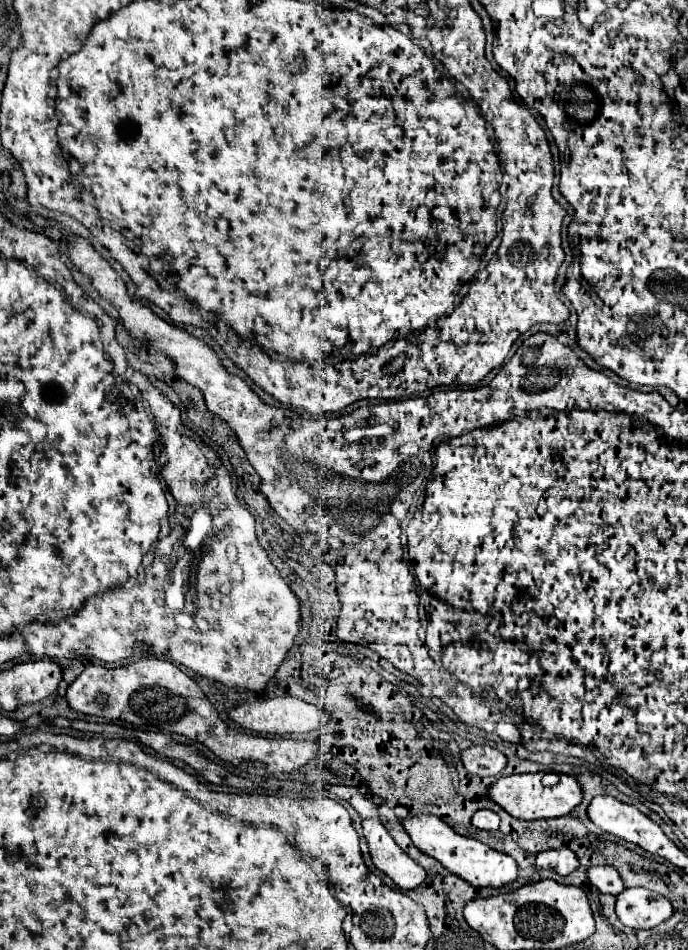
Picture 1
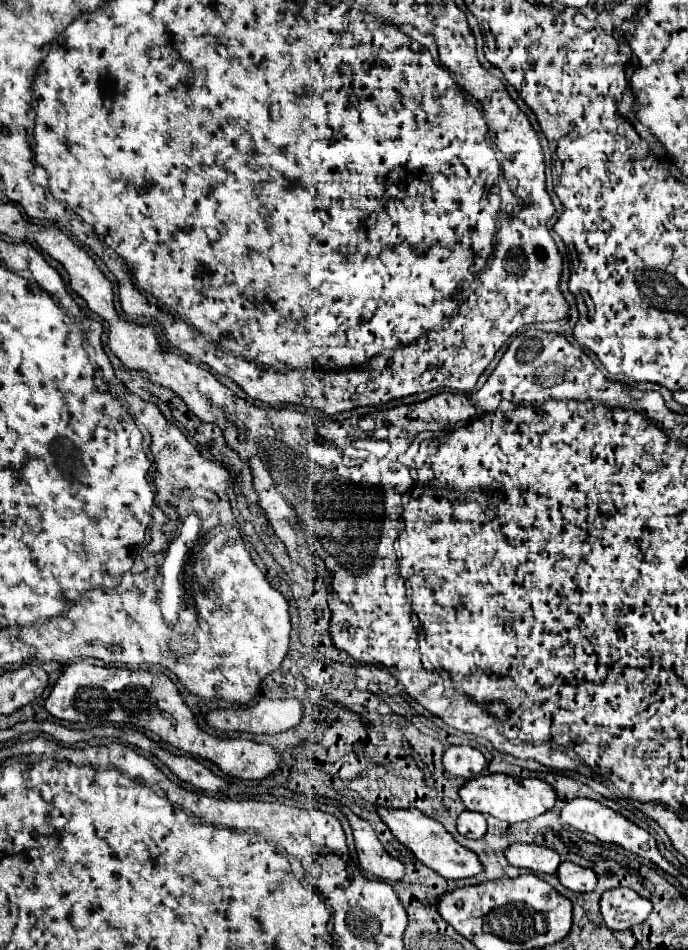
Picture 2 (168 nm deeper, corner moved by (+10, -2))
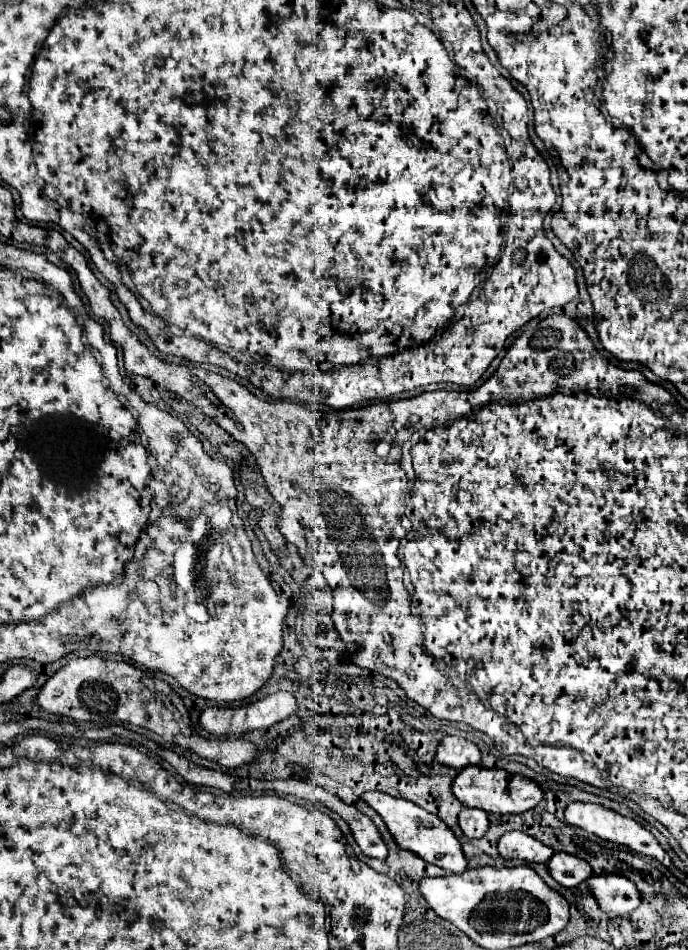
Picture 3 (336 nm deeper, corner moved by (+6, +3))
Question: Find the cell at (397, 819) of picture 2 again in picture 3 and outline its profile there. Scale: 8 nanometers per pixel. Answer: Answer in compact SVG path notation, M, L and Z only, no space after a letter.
M364 792L362 800L382 816L382 820L386 822L390 834L394 836L394 840L400 848L406 848L406 850L418 854L422 860L426 860L434 866L440 866L446 872L464 872L468 868L466 856L462 852L462 844L458 842L454 832L434 814L426 812L424 808L420 808L408 800L394 798L384 792Z

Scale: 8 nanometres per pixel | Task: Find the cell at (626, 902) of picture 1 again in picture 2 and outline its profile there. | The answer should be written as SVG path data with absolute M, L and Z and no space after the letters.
M626 887L608 889L600 899L600 913L612 931L624 931L642 923L650 911L652 903Z

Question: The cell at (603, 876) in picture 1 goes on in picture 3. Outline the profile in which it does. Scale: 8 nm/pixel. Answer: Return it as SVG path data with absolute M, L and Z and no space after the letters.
M556 852L552 860L548 860L546 866L552 878L566 888L574 888L592 876L592 868L586 860L566 854L566 852Z

